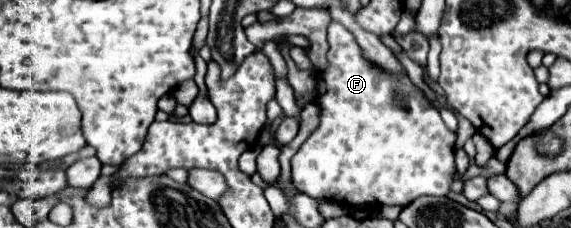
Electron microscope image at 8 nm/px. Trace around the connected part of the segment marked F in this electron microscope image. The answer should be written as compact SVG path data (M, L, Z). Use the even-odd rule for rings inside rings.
M332 21L328 25L328 43L330 43L330 51L328 51L328 69L324 73L318 75L318 97L316 103L320 105L320 125L318 129L302 143L302 147L298 149L298 153L292 157L292 183L300 193L306 193L310 197L320 197L320 199L328 199L328 201L338 201L344 203L348 207L380 207L380 205L398 205L404 207L410 201L414 201L416 197L422 195L448 195L450 193L450 185L454 181L456 175L456 165L454 165L454 143L456 143L456 133L452 133L446 123L442 121L440 113L426 101L426 97L422 95L422 91L404 75L392 75L388 71L382 71L374 65L370 65L364 57L362 51L358 47L358 43L354 41L354 35L344 27L338 25L338 21Z

